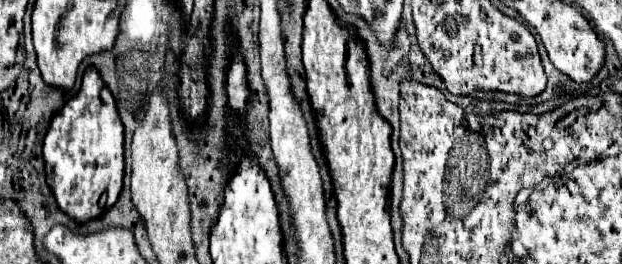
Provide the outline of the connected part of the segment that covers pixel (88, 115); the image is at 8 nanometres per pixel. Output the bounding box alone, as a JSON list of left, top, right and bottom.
[43,68,125,224]

